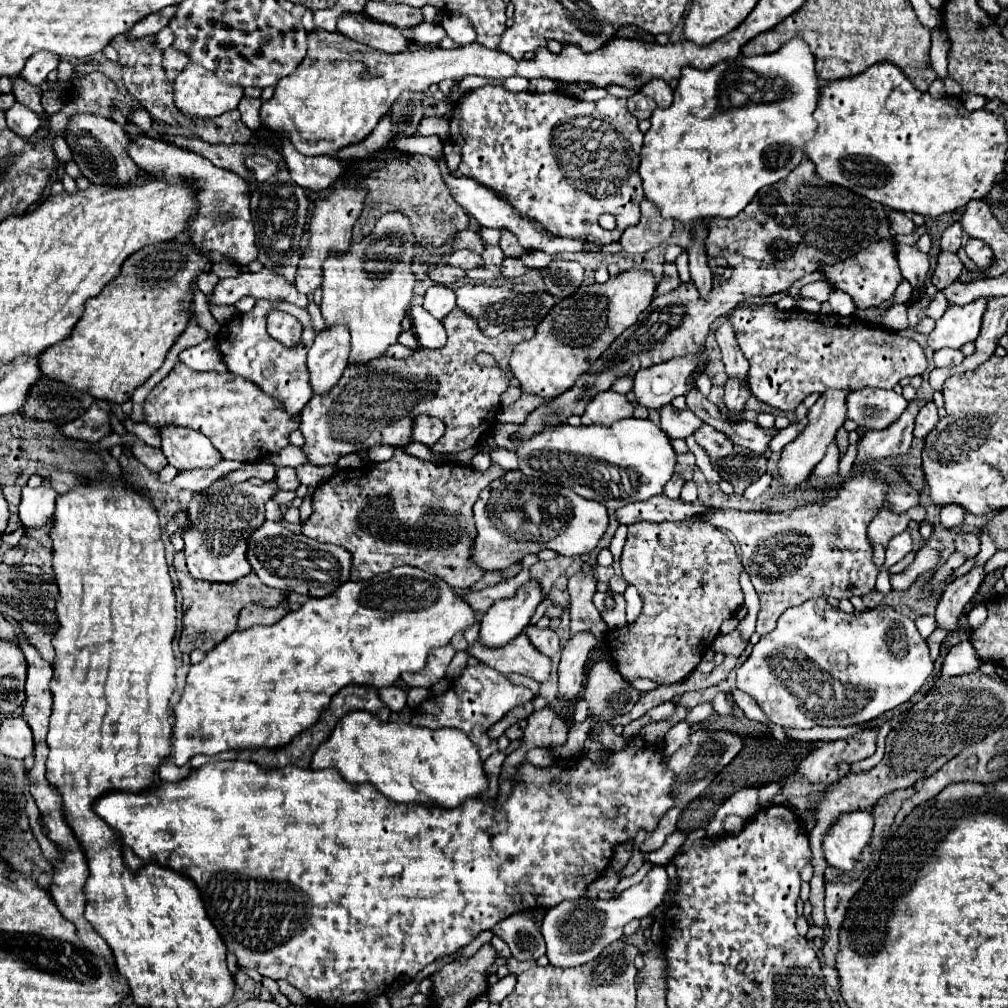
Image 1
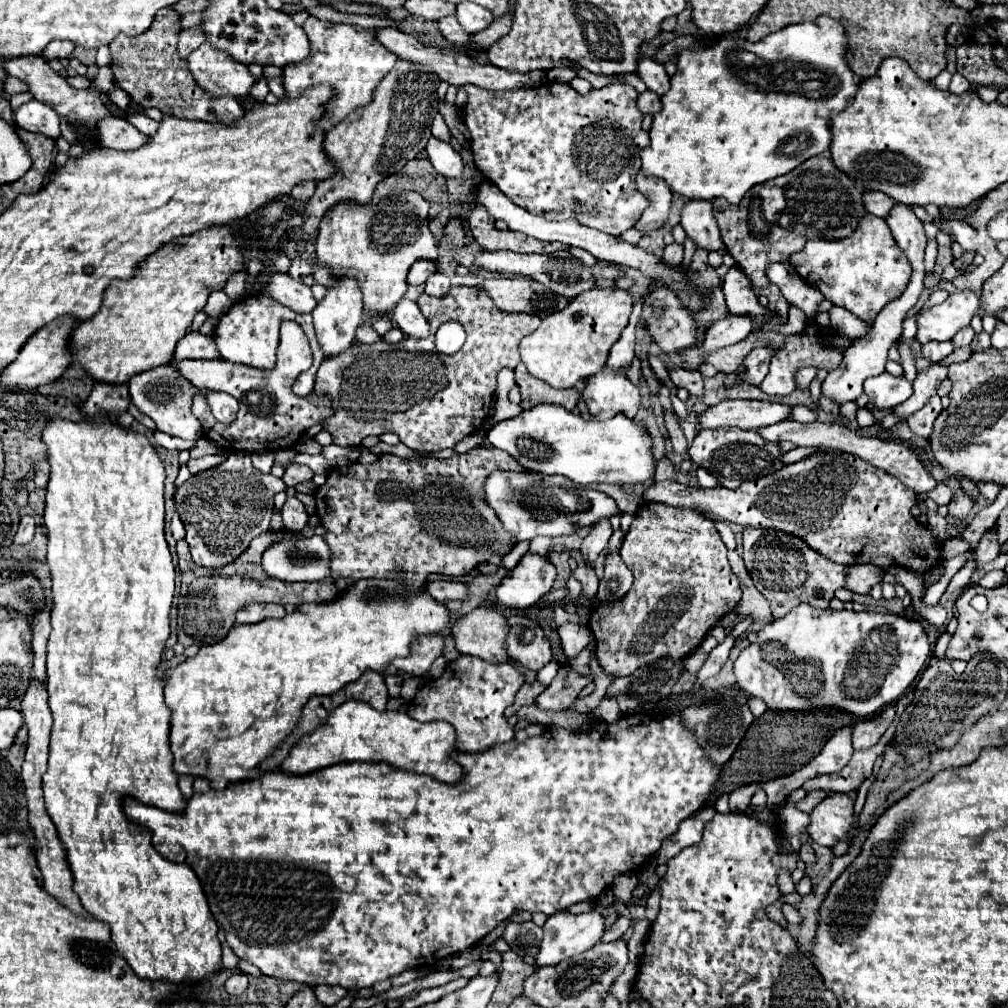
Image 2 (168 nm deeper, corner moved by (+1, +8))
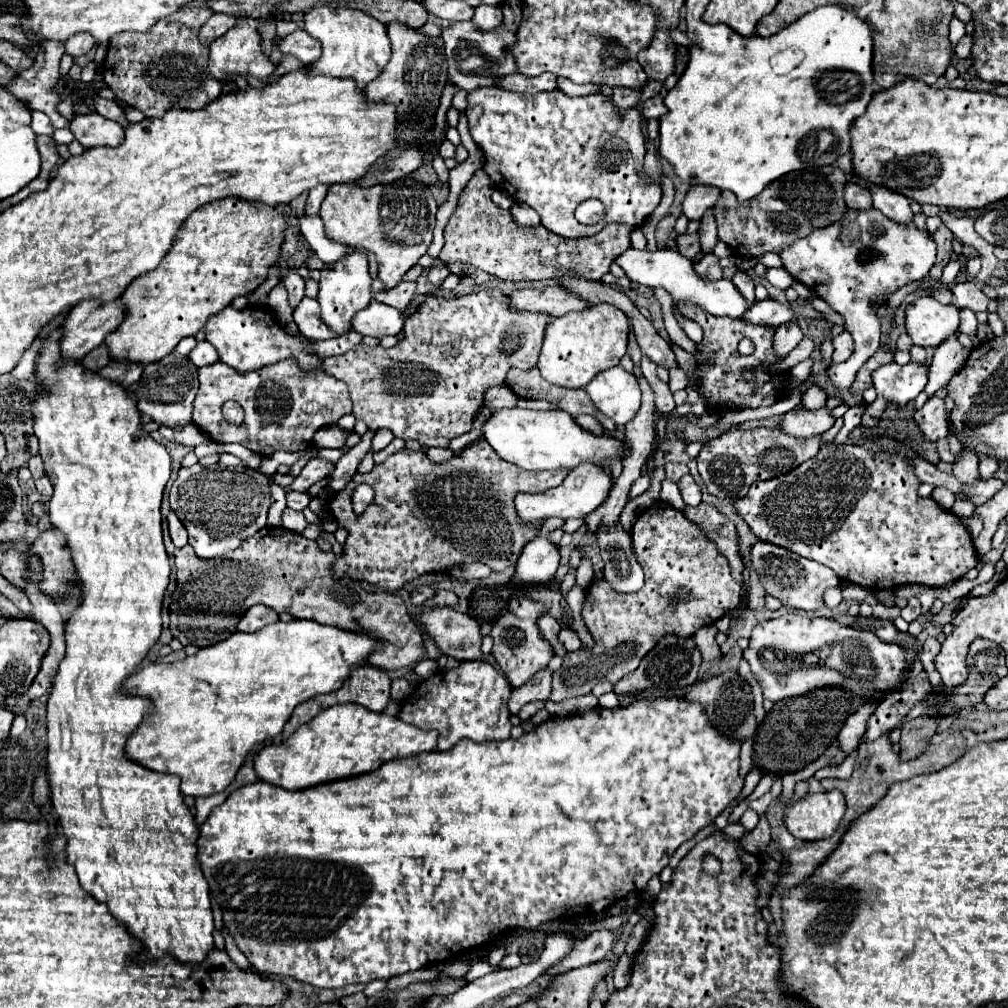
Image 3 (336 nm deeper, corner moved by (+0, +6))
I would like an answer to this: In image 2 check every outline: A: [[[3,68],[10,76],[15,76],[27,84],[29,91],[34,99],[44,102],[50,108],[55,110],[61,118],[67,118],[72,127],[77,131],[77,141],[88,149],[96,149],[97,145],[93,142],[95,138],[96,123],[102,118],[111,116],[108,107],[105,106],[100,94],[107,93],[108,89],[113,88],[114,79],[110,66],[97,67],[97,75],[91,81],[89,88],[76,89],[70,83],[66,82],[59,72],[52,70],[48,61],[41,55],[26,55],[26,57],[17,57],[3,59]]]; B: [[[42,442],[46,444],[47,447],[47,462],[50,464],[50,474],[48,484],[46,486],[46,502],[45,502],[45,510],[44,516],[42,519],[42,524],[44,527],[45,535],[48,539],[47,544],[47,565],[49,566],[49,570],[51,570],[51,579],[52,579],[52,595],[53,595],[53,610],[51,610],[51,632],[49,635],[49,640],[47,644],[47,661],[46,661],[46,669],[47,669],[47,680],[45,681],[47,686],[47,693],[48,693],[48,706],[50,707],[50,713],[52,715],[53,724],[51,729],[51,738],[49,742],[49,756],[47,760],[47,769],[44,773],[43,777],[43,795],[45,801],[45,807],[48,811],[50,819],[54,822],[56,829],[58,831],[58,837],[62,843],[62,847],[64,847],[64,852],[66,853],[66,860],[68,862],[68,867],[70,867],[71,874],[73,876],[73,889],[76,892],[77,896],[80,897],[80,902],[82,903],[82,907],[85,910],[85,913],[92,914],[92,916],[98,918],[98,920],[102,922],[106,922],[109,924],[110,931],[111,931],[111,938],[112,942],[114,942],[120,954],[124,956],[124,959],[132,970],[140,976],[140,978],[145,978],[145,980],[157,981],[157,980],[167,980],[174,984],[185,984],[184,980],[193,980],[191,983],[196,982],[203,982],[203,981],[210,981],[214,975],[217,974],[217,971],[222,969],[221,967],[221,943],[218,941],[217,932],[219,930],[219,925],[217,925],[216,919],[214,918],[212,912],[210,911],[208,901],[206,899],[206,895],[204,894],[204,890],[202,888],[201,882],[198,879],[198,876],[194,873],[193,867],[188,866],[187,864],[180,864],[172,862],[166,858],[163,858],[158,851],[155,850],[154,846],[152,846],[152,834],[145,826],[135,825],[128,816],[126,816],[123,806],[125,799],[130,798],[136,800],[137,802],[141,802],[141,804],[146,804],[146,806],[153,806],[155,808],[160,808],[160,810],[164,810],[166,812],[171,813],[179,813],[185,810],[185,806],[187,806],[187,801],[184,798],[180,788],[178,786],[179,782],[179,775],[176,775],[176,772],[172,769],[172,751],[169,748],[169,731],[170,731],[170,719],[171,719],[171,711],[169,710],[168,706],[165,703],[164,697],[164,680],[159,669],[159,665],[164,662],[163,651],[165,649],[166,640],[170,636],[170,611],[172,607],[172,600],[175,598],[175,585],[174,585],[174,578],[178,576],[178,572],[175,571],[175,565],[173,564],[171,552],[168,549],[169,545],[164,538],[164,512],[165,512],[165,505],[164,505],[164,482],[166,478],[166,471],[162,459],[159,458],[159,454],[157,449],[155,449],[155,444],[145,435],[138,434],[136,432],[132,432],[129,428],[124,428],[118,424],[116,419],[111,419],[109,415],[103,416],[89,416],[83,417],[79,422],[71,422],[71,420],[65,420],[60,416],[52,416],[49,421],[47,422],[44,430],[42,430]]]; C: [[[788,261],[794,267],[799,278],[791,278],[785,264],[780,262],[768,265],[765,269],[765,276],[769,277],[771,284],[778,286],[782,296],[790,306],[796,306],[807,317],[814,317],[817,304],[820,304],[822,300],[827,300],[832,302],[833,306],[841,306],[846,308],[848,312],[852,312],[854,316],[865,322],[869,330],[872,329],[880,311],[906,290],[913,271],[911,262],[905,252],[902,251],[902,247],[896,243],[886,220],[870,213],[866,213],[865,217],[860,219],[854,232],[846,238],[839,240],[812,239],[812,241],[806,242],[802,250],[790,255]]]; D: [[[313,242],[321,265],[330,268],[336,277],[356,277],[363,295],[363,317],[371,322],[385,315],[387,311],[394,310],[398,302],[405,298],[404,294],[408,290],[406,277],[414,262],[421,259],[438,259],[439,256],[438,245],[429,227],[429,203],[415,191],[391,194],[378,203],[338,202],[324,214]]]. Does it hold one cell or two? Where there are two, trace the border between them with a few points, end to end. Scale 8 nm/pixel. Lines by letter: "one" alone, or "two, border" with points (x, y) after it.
A: one
B: one
C: two, border (799, 278), (801, 277), (810, 286), (815, 287), (825, 299)
D: one

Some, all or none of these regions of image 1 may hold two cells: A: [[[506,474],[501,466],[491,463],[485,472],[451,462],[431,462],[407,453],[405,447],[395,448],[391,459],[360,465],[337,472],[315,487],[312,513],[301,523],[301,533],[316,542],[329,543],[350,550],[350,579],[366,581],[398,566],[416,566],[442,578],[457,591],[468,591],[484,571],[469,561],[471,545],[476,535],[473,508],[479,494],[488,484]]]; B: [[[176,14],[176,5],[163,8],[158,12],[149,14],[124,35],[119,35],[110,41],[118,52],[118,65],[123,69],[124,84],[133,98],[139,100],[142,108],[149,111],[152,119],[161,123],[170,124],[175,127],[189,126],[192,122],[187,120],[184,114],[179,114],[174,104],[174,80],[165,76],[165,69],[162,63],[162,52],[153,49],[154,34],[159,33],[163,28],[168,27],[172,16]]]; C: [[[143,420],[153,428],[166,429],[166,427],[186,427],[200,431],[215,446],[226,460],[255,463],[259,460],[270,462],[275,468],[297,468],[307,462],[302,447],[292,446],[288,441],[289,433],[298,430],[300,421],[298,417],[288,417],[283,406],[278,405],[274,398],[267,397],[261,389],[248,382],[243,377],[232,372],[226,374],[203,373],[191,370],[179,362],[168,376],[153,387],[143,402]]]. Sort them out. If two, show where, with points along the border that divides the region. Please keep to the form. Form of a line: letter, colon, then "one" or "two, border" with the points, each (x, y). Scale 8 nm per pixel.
A: one
B: two, border (123, 35), (138, 36), (153, 35)
C: two, border (289, 445), (287, 444), (275, 453), (270, 453), (261, 459)

